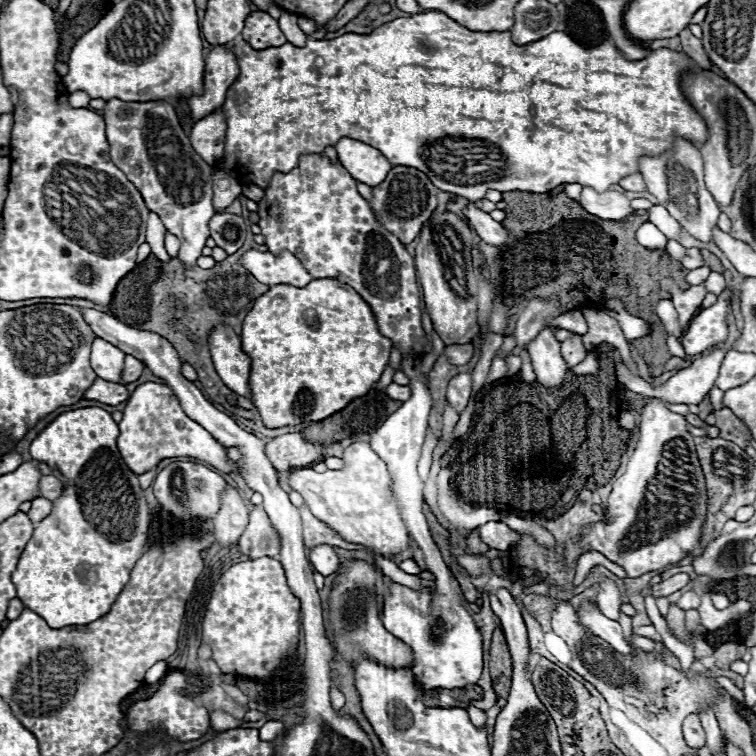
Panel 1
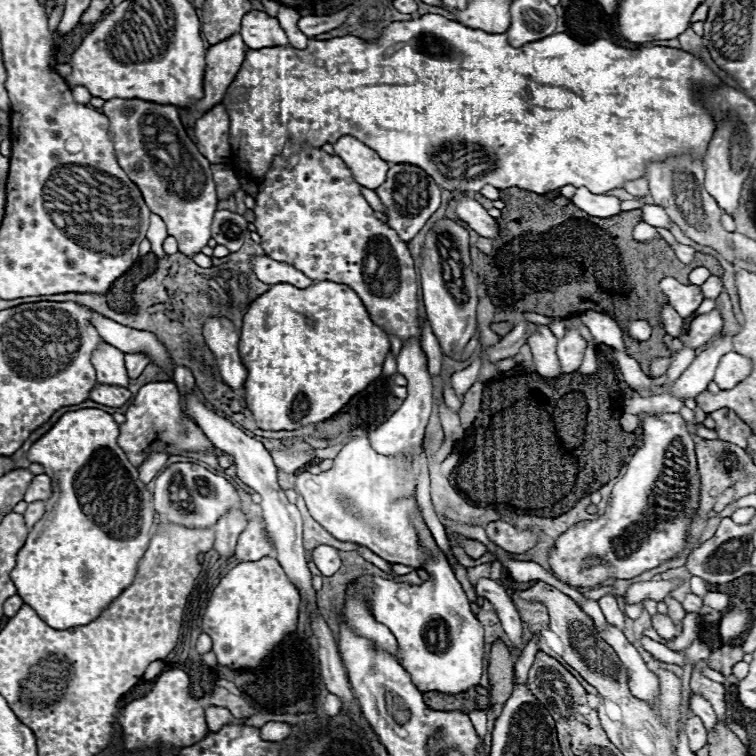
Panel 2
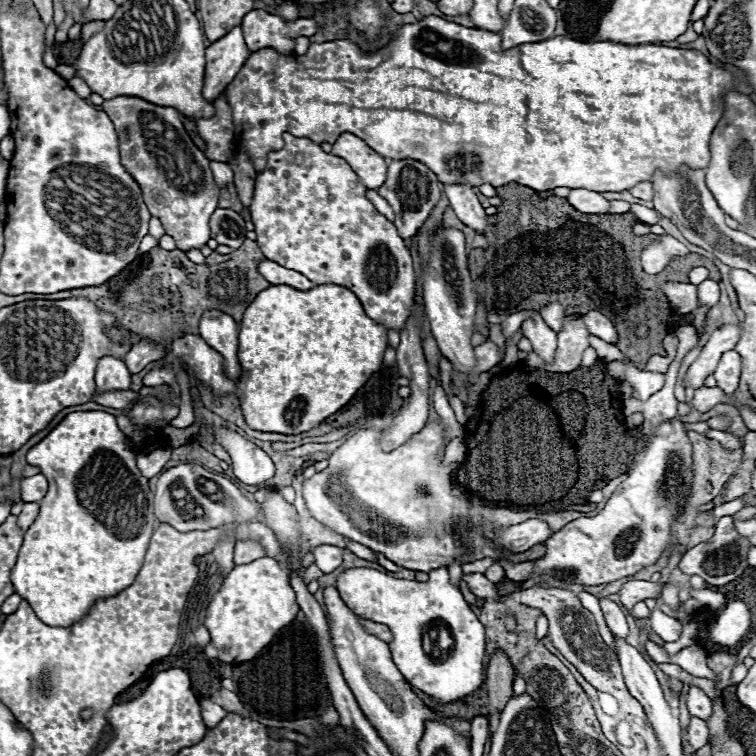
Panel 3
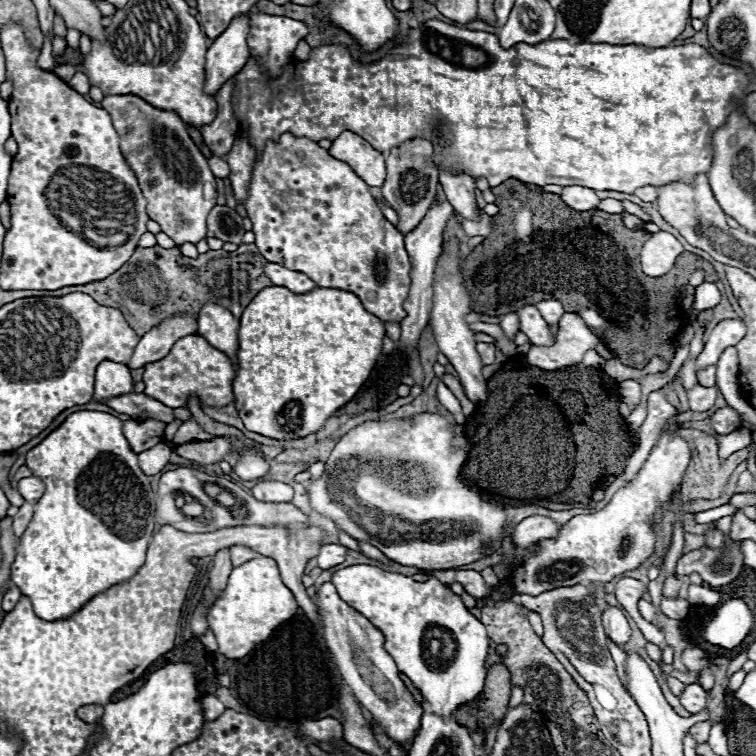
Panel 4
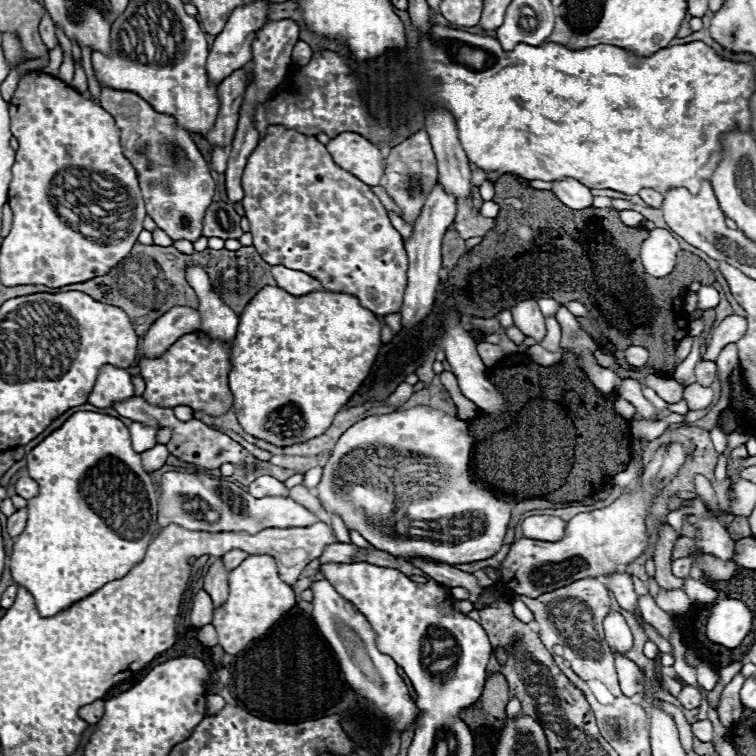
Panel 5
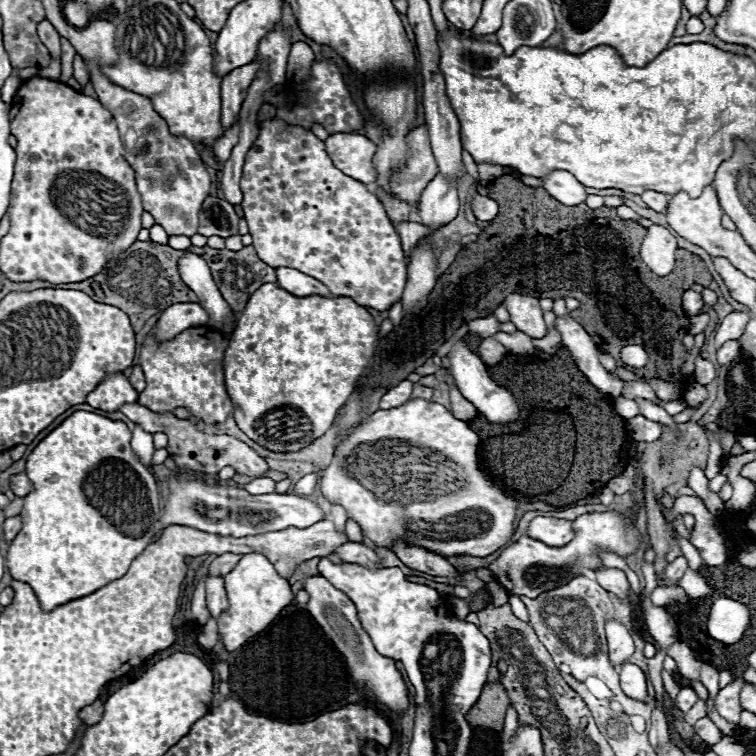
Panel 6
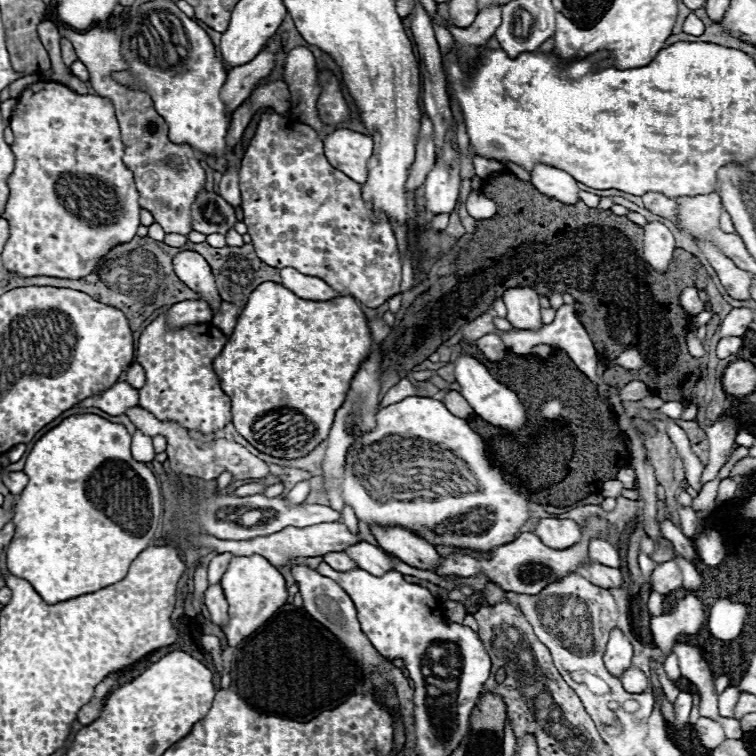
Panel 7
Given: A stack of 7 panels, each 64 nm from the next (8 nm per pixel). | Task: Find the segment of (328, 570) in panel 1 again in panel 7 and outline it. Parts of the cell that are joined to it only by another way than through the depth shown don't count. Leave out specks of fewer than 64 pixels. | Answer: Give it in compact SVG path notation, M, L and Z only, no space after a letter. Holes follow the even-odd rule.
M358 542L348 546L348 550L344 550L362 570L368 570L370 574L384 574L388 570L392 570L392 560L388 558L388 554L384 554L380 548L368 544L368 542Z

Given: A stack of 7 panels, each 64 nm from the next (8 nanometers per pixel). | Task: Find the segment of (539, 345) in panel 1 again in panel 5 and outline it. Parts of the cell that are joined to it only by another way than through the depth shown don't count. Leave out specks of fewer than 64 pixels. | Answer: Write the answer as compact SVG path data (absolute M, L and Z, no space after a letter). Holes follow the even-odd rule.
M522 300L512 306L512 316L516 328L520 328L526 336L534 340L544 340L546 336L546 326L544 326L544 316L536 304L536 300Z

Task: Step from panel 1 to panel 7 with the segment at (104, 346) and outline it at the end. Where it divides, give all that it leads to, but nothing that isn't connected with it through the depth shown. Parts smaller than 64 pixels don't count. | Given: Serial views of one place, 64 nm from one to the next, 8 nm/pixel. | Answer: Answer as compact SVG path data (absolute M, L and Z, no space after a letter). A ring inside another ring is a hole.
M116 382L108 390L102 390L100 394L94 394L80 402L80 406L96 406L112 416L120 416L126 412L126 408L132 408L138 404L138 390L134 390L128 382Z

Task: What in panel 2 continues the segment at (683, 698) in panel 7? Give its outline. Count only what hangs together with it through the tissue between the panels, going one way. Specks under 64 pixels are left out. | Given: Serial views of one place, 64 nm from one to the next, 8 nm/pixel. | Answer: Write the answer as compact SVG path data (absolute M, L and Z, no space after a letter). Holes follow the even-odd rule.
M694 694L690 698L690 710L692 710L694 716L702 718L702 722L704 722L704 726L708 730L714 730L714 726L716 726L716 714L714 714L714 710L712 710L712 706L710 706L708 700L704 700L700 694Z

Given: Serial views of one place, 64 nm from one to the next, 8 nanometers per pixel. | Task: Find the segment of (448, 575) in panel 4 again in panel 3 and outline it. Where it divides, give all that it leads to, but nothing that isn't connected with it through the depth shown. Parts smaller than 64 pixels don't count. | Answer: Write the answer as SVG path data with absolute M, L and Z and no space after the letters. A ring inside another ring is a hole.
M464 574L464 580L468 582L470 590L472 590L478 598L484 598L484 600L490 598L490 600L496 600L496 602L502 600L502 596L500 596L498 590L496 590L496 584L490 582L486 576L482 576L482 574Z

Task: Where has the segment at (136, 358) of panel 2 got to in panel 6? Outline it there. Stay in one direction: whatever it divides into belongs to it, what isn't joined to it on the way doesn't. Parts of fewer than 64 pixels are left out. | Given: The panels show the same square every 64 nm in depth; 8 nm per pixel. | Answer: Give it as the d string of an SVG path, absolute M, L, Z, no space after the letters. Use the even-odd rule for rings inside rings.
M174 304L166 308L154 328L156 342L168 342L176 334L188 330L188 326L204 326L208 322L208 314L200 304Z

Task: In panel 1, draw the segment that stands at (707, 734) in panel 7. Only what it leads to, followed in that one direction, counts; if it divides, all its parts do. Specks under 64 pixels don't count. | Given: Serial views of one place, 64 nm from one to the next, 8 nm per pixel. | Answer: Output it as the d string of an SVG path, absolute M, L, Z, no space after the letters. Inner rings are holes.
M688 714L684 718L684 740L692 748L702 748L704 746L704 730L700 726L698 714Z

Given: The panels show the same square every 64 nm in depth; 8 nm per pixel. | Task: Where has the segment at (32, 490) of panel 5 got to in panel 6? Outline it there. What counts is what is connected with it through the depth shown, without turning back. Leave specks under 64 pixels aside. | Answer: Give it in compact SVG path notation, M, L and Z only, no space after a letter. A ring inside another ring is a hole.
M16 474L16 476L10 478L10 488L14 490L16 496L22 496L24 498L26 494L32 492L32 482L28 480L26 474Z

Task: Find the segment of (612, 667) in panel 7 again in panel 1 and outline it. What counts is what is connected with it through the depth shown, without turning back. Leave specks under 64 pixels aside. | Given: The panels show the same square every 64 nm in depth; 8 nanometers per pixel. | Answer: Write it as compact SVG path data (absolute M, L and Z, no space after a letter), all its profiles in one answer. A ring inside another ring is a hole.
M600 578L600 582L596 584L598 586L598 598L596 598L596 604L600 606L602 614L610 620L618 620L618 614L620 614L620 606L622 606L622 592L620 588L616 586L616 582L608 580L608 578Z

